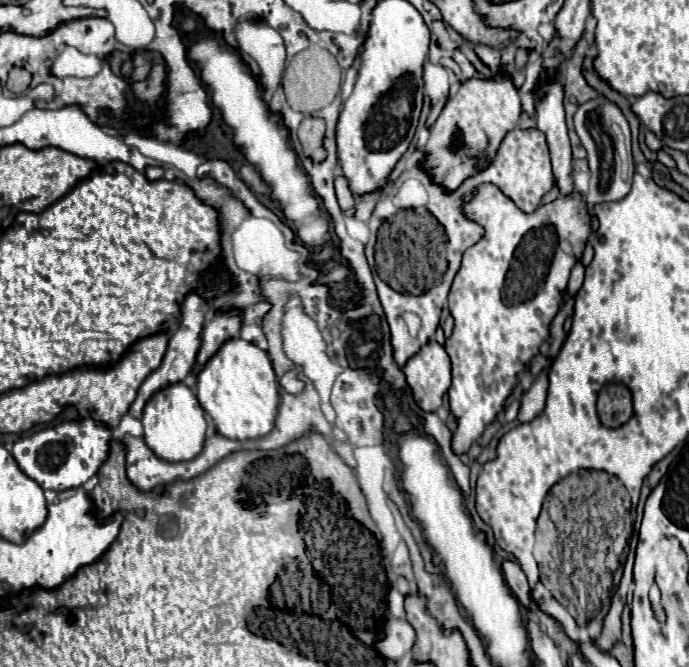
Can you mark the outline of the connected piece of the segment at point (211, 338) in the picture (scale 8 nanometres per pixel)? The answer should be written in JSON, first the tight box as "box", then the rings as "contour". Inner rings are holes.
{"box":[193,313,241,375],"contour":[[[217,313],[213,317],[213,321],[203,329],[201,335],[201,347],[197,353],[197,361],[193,367],[193,375],[197,375],[207,359],[211,359],[211,355],[215,355],[215,351],[219,351],[219,347],[233,337],[239,337],[239,329],[241,329],[241,321],[239,321],[239,313]]]}

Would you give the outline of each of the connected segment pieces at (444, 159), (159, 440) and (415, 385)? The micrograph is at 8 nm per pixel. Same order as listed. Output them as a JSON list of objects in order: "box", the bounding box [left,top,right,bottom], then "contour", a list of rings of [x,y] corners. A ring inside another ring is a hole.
[{"box":[419,75,521,193],"contour":[[[497,75],[495,79],[469,79],[461,83],[457,95],[447,101],[435,125],[431,127],[427,143],[419,149],[423,161],[421,169],[427,171],[435,185],[441,185],[447,193],[459,189],[459,185],[483,171],[495,157],[503,137],[515,129],[521,117],[519,91],[513,87],[511,79]]]},{"box":[141,383,207,463],"contour":[[[175,383],[155,393],[143,411],[141,423],[145,429],[147,447],[163,461],[171,461],[171,463],[191,461],[203,449],[205,429],[207,429],[205,413],[199,407],[199,401],[195,399],[193,389],[187,387],[185,383]]]},{"box":[403,341,451,411],"contour":[[[429,341],[407,361],[403,373],[415,403],[423,411],[437,411],[451,385],[451,361],[447,351],[437,341]]]}]

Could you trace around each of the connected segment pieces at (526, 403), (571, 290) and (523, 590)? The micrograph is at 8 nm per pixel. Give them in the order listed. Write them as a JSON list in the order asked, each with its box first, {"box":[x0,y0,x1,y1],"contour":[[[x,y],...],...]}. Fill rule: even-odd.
[{"box":[517,369,549,423],"contour":[[[543,369],[539,373],[539,377],[535,379],[535,383],[521,395],[521,407],[519,407],[519,415],[517,415],[517,419],[521,423],[535,419],[543,411],[545,397],[547,397],[547,371],[549,369]]]},{"box":[567,263,585,297],"contour":[[[577,263],[577,265],[573,267],[573,271],[571,271],[571,279],[569,279],[569,287],[567,287],[567,293],[569,293],[571,297],[577,295],[579,287],[581,287],[581,283],[583,283],[583,273],[585,273],[585,267],[583,267],[581,263]]]},{"box":[501,559,531,607],"contour":[[[507,559],[503,561],[501,569],[503,569],[505,581],[511,587],[511,591],[515,593],[515,597],[521,601],[523,607],[529,607],[531,595],[529,595],[529,585],[527,585],[527,577],[525,577],[523,569],[517,565],[517,561],[507,561]]]}]

